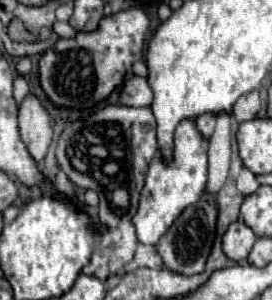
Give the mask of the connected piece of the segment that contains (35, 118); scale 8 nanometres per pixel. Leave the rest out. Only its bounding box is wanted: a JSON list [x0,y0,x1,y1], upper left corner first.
[18,95,52,161]

